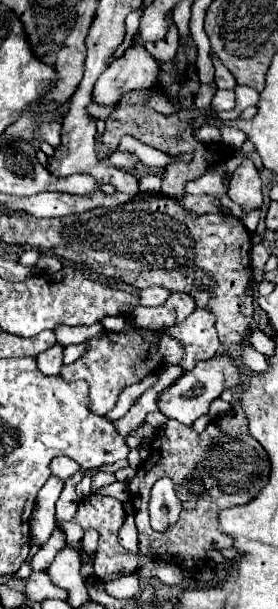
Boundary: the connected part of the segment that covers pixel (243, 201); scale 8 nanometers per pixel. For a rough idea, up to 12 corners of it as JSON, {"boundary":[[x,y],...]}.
{"boundary":[[251,160],[232,174],[228,198],[244,214],[262,206],[262,181]]}

